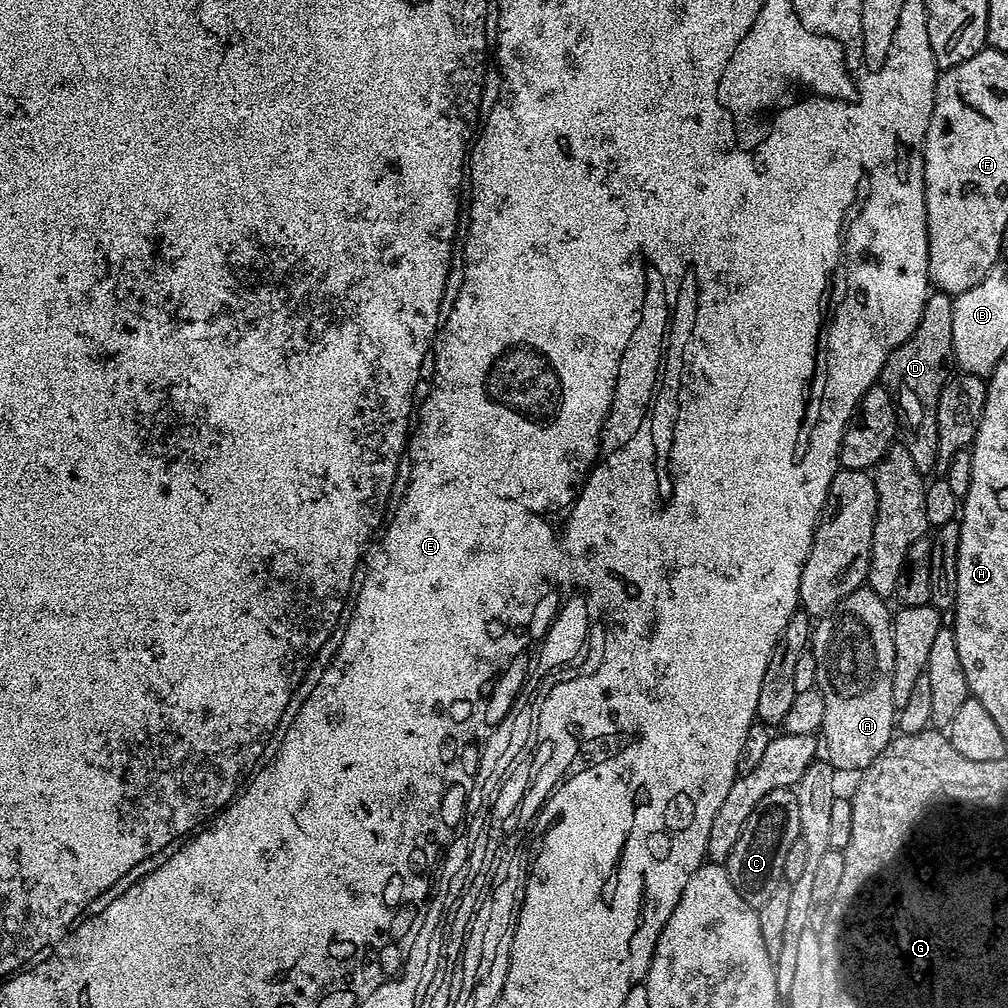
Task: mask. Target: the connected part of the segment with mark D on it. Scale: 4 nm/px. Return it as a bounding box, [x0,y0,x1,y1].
[880,290,954,474]

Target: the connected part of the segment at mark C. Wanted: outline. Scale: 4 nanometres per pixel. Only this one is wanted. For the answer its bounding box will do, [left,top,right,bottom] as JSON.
[726,788,800,909]

